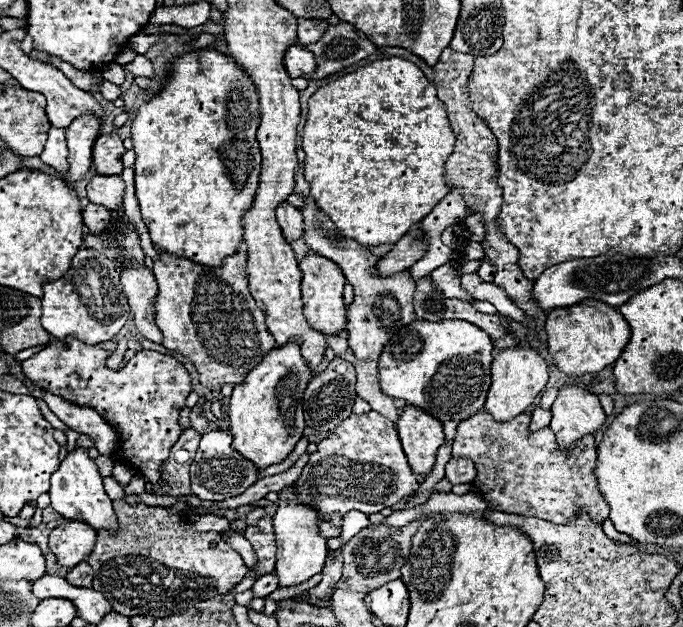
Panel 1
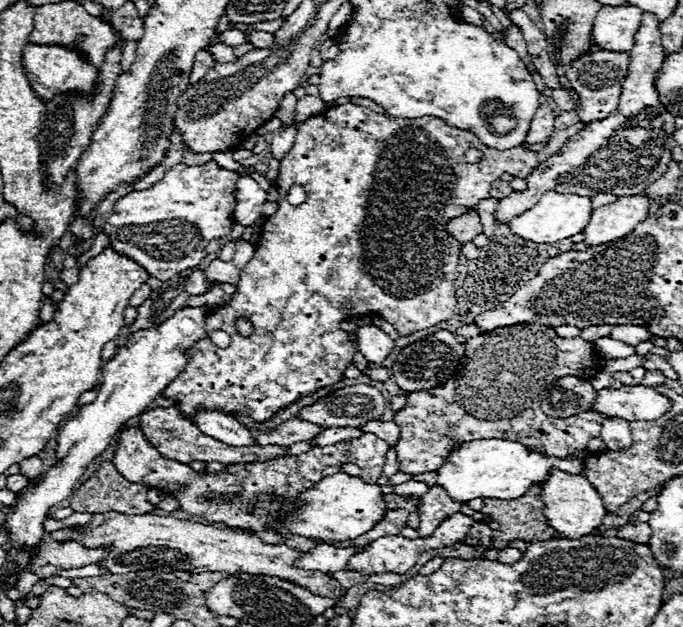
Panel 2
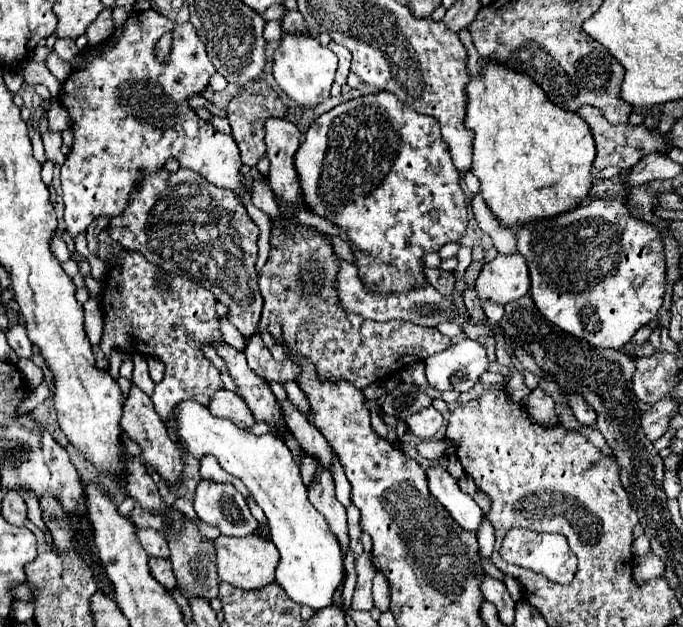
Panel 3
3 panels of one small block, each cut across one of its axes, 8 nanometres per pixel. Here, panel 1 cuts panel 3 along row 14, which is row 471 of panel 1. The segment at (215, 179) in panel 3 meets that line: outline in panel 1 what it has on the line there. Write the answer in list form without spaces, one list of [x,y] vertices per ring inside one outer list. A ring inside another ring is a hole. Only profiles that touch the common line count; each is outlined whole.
[[[68,336],[66,342],[50,342],[20,366],[22,374],[44,392],[62,396],[76,406],[96,410],[118,434],[118,448],[114,454],[116,458],[120,456],[120,464],[158,488],[162,484],[162,462],[168,460],[170,448],[182,434],[178,418],[192,392],[190,372],[176,358],[154,350],[142,350],[130,358],[122,370],[110,370],[106,368],[110,354],[108,350]]]

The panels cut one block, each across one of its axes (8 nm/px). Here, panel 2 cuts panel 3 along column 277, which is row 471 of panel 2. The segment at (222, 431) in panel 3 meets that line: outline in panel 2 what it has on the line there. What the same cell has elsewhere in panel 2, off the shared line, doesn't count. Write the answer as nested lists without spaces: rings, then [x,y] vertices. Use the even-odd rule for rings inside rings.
[[[484,438],[478,442],[466,442],[448,452],[442,468],[438,468],[438,486],[446,488],[452,500],[466,504],[472,498],[518,498],[522,496],[532,482],[544,482],[550,468],[560,468],[572,474],[582,474],[582,460],[562,460],[554,456],[542,456],[538,452],[528,452],[518,442]]]

